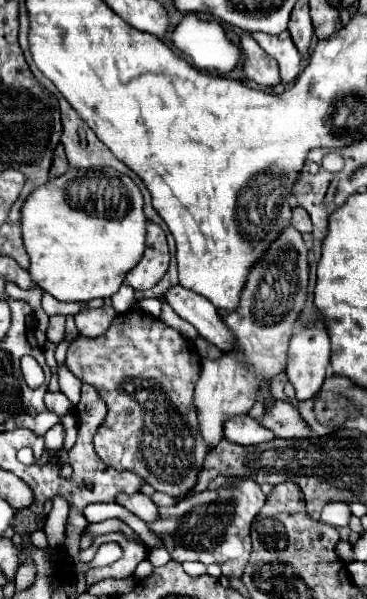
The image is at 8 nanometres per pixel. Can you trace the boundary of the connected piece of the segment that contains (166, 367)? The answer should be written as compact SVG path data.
M131 309L113 319L107 335L95 339L79 337L69 345L67 369L77 375L83 383L95 387L99 397L107 405L105 423L99 425L93 445L99 459L117 471L135 471L143 477L155 491L167 493L171 497L187 495L195 485L203 459L207 455L207 445L199 435L197 411L193 407L193 389L201 373L201 357L193 341L185 339L179 331L171 329L159 319L147 317L149 313L141 309Z

